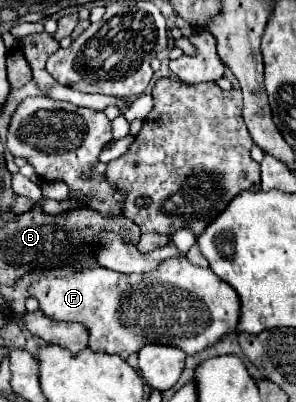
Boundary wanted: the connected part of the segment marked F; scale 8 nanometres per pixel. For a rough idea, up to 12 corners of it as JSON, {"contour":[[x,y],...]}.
{"contour":[[186,255],[124,275],[40,275],[88,349],[194,355],[234,331],[238,293]]}

